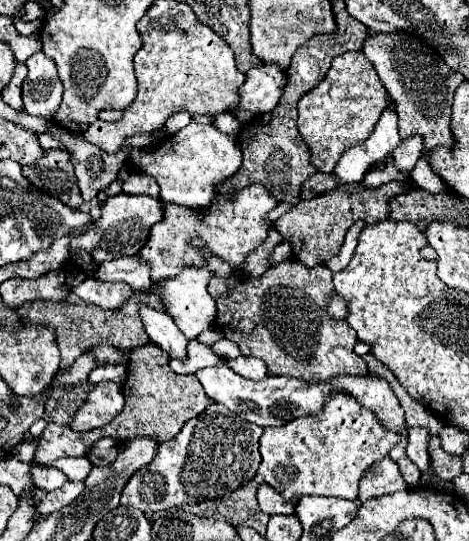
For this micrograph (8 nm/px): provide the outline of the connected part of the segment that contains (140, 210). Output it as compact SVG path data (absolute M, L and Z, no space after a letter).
M114 195L110 197L104 207L102 207L102 217L86 227L84 235L72 237L70 241L70 263L78 265L76 259L76 251L84 249L92 255L92 259L96 263L104 263L104 261L112 261L114 257L126 257L126 255L138 255L140 249L144 247L144 243L148 241L150 229L154 223L158 223L164 217L164 205L162 201L148 197L148 195Z

